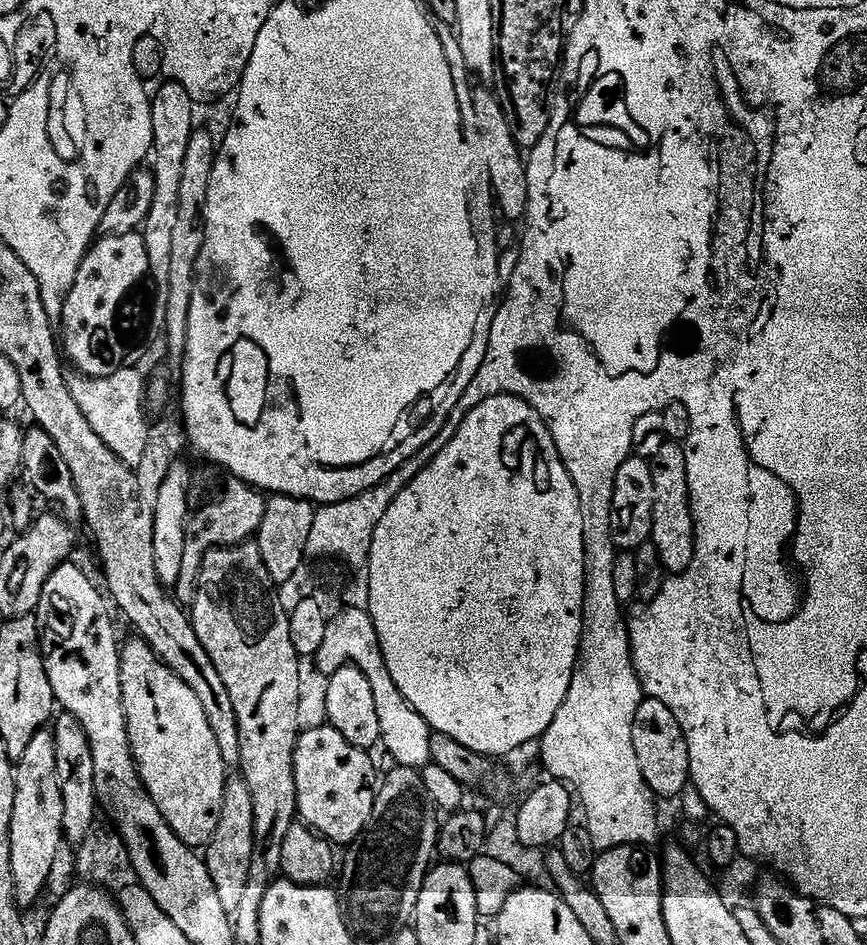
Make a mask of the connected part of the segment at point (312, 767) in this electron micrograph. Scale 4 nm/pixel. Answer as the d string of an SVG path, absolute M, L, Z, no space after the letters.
M331 726L301 731L300 737L296 740L294 782L299 819L333 845L351 845L352 841L364 831L369 818L372 817L378 791L378 776L376 780L376 764L368 756L371 755L365 749L356 748L350 742L346 742L346 738L342 738L342 734L338 734L338 730Z

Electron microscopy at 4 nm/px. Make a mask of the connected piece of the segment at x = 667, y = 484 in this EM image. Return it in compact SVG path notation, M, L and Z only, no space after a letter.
M667 442L650 459L654 474L654 522L651 542L658 550L663 571L668 574L687 572L696 553L696 531L692 517L692 491L688 489L688 457L685 445Z

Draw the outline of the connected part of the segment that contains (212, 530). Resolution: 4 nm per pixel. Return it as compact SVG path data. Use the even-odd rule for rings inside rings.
M204 466L197 476L191 477L188 507L192 513L184 530L182 574L174 586L175 599L184 606L191 605L196 597L196 586L200 583L200 567L210 549L243 544L259 533L262 518L266 514L266 496L251 484L242 482L242 478L225 472L223 468Z

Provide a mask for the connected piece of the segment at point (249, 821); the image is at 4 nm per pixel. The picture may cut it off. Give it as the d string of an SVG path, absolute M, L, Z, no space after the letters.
M243 775L225 779L222 798L222 818L218 818L218 830L214 830L206 845L206 863L210 878L214 878L214 890L218 890L218 899L222 901L225 912L234 914L242 902L242 893L246 890L246 878L250 878L250 858L254 854L254 806L250 790Z

